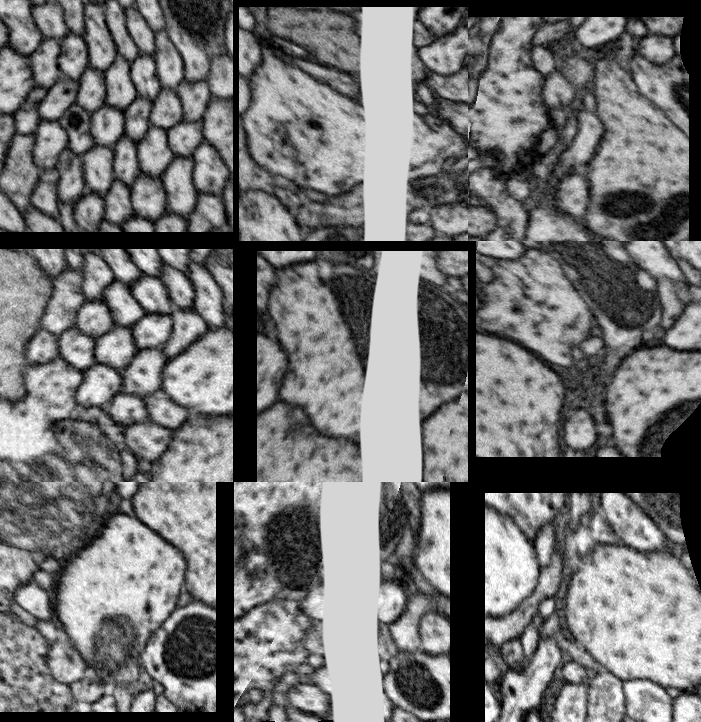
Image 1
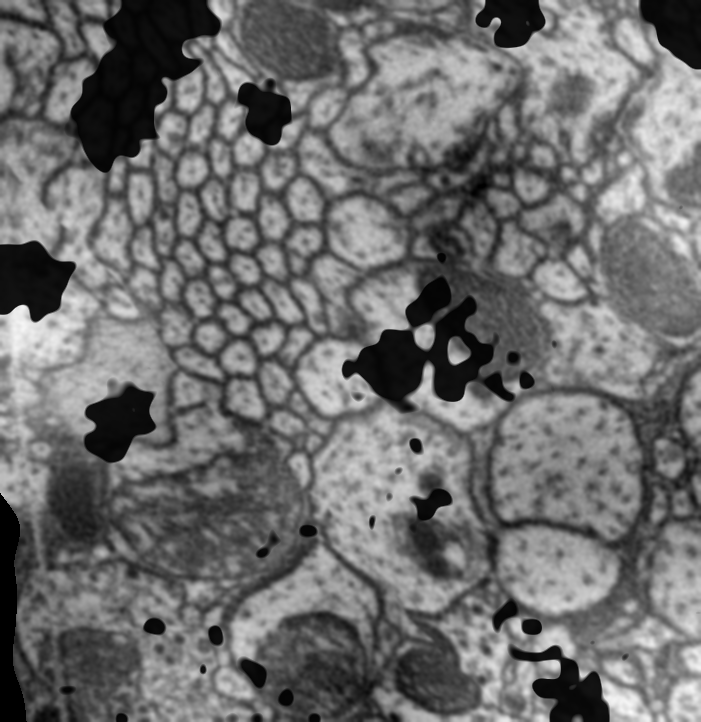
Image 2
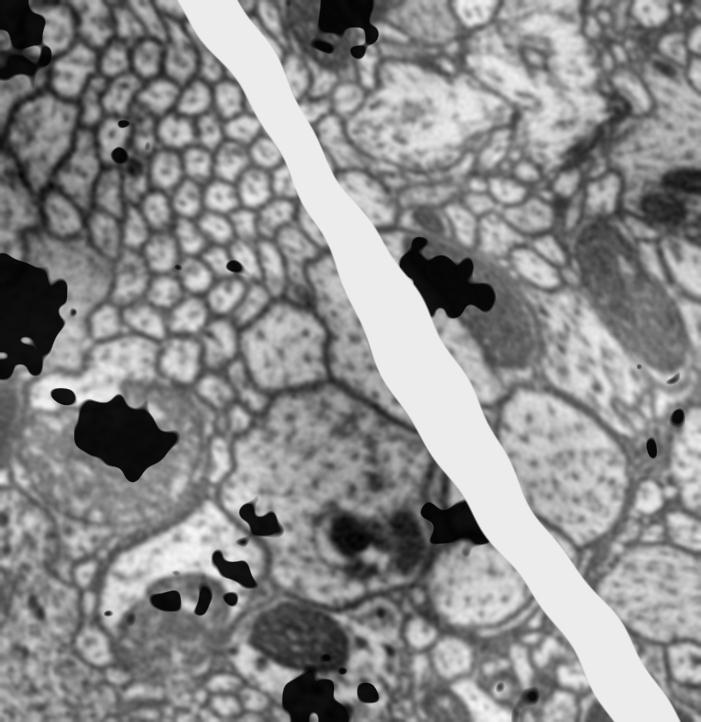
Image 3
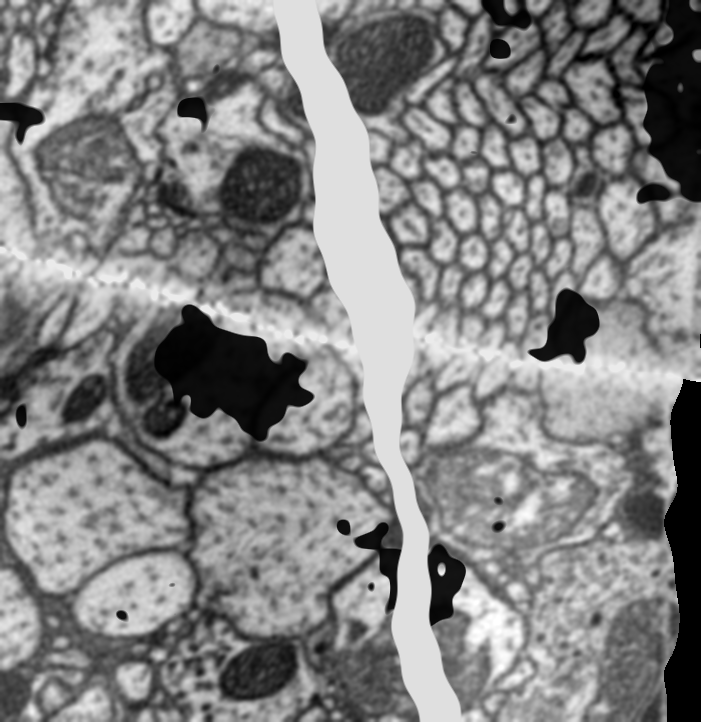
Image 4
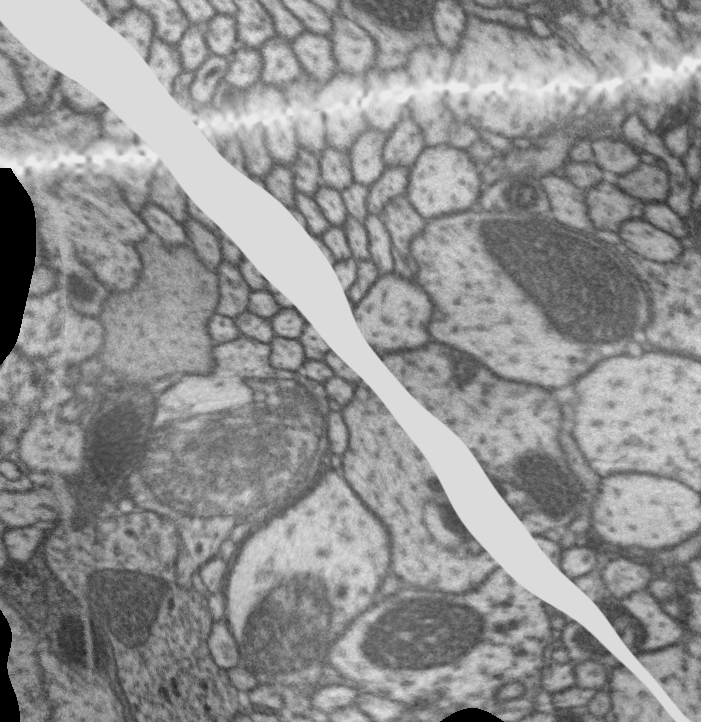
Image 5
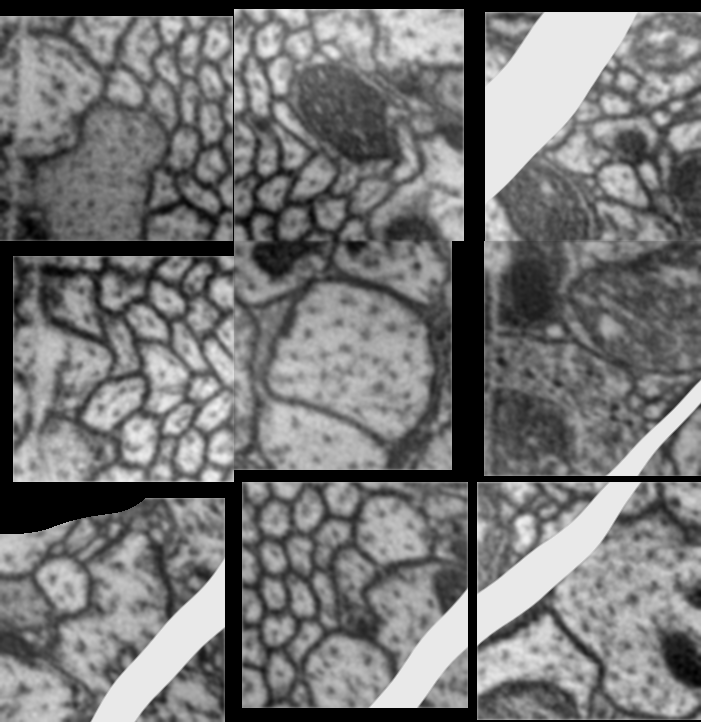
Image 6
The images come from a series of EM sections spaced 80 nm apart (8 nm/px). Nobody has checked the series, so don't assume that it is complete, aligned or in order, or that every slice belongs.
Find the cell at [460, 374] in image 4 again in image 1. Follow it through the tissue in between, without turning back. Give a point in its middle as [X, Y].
[117, 349]

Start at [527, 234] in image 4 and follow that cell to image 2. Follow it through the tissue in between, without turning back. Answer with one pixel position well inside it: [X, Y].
[191, 215]

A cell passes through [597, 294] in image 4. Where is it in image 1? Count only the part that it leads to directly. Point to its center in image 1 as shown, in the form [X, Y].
[4, 212]

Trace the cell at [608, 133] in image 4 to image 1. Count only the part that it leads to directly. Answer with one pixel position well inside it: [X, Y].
[13, 79]

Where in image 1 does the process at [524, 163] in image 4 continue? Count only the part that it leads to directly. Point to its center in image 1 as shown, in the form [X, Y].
[94, 87]

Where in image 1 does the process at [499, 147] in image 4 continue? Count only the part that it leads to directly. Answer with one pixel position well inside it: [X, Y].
[121, 88]

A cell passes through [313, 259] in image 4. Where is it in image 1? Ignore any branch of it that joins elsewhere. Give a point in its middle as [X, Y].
[267, 229]

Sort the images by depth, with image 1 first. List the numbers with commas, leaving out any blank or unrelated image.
1, 5, 3, 2, 6, 4

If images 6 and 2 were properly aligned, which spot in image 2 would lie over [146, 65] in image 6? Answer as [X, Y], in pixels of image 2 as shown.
[118, 258]

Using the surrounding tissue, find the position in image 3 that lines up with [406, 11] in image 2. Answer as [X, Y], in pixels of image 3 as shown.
[414, 38]

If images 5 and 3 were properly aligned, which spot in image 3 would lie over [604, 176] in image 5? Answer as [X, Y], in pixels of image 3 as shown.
[498, 207]

